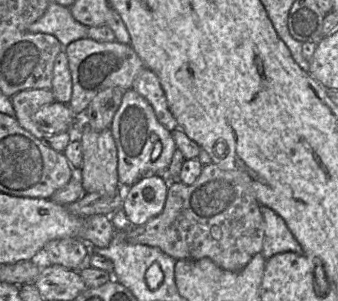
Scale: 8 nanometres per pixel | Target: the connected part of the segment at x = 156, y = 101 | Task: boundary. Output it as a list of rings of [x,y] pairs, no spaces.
[[[144,67],[135,78],[132,89],[151,104],[156,118],[167,130],[172,132],[178,128],[178,123],[168,108],[160,80],[152,70]]]

